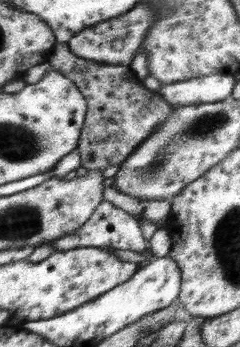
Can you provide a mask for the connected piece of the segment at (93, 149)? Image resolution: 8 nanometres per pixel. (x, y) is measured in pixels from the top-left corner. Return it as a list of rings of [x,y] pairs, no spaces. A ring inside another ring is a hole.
[[[60,43],[52,49],[49,64],[63,76],[72,80],[87,102],[87,113],[83,122],[77,151],[81,166],[86,170],[104,170],[124,162],[140,144],[152,136],[157,126],[173,111],[158,90],[147,89],[129,66],[112,65],[93,61],[69,51],[68,44]]]

